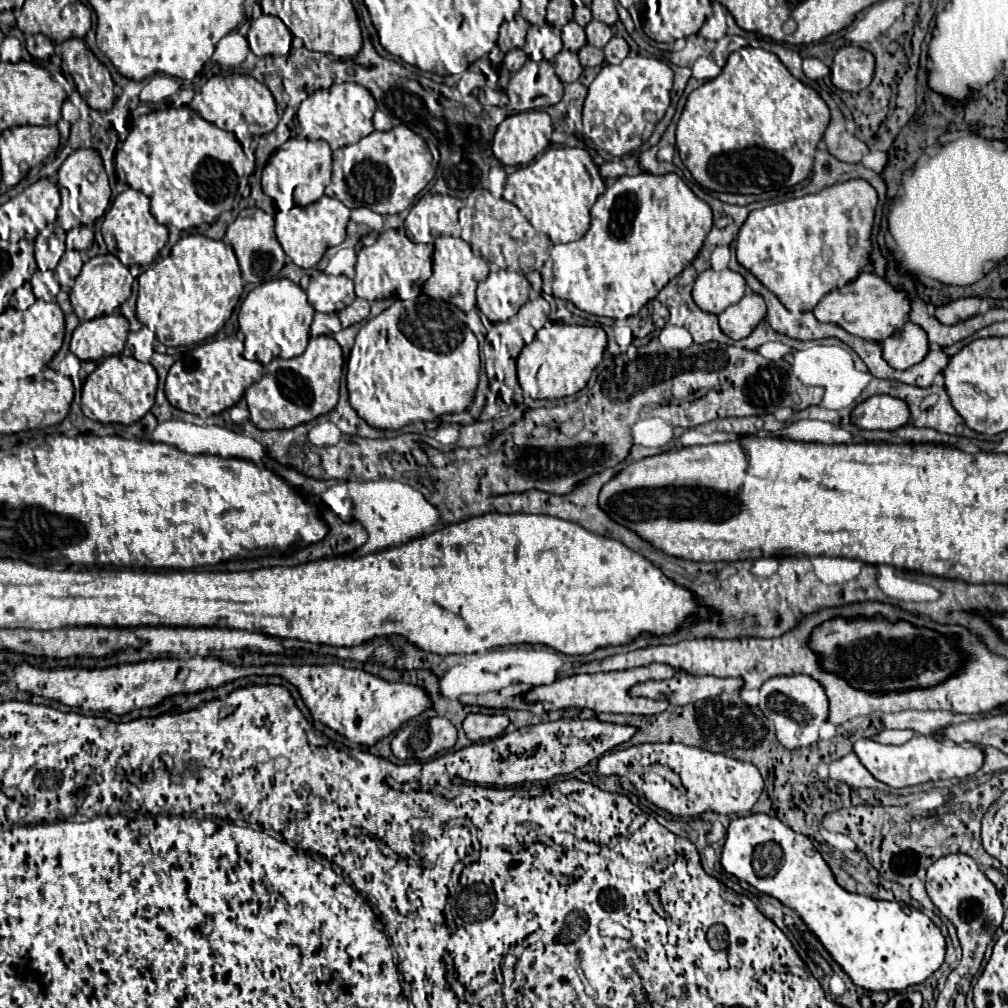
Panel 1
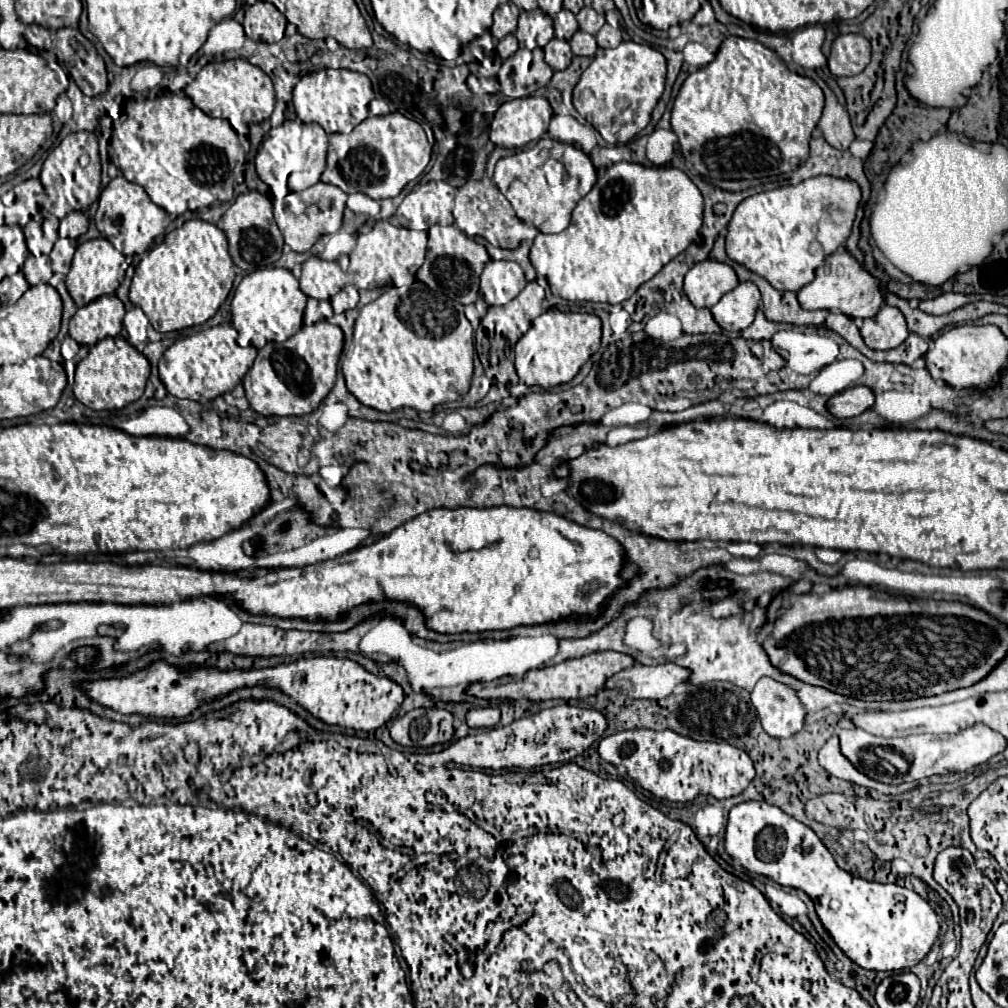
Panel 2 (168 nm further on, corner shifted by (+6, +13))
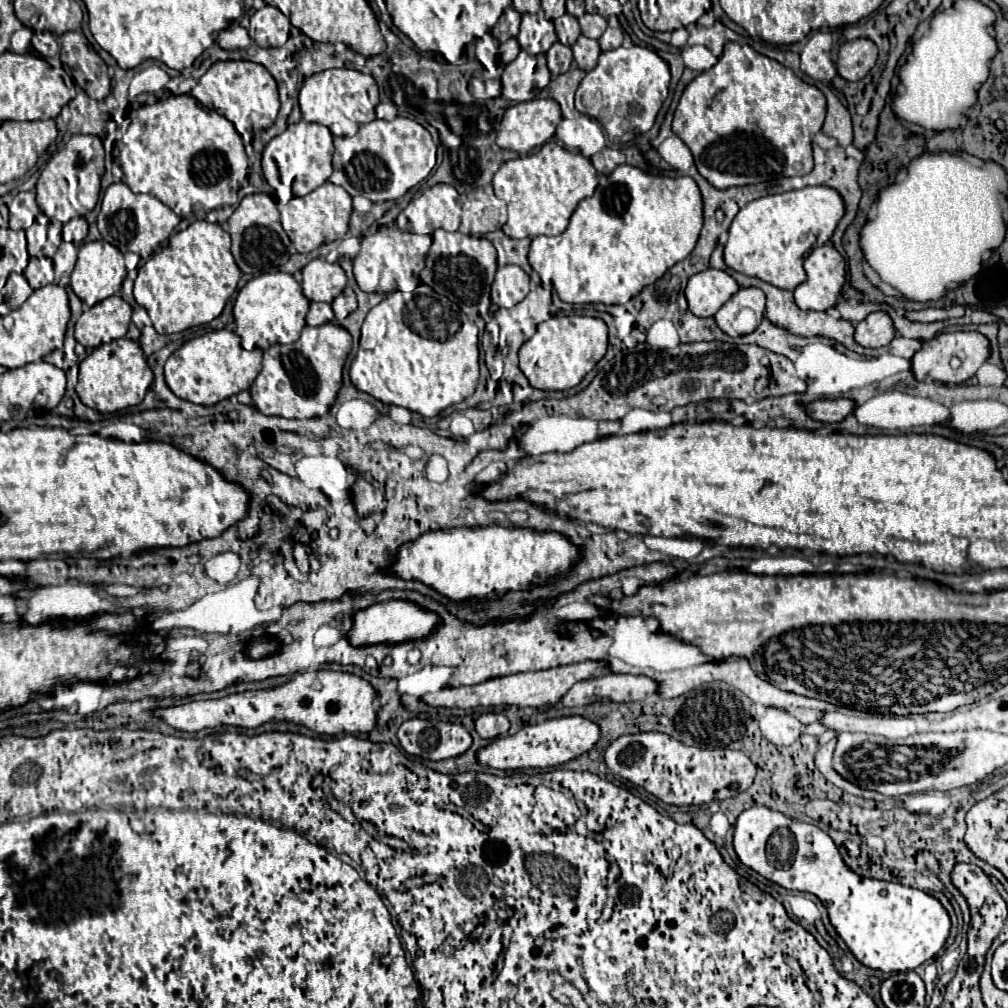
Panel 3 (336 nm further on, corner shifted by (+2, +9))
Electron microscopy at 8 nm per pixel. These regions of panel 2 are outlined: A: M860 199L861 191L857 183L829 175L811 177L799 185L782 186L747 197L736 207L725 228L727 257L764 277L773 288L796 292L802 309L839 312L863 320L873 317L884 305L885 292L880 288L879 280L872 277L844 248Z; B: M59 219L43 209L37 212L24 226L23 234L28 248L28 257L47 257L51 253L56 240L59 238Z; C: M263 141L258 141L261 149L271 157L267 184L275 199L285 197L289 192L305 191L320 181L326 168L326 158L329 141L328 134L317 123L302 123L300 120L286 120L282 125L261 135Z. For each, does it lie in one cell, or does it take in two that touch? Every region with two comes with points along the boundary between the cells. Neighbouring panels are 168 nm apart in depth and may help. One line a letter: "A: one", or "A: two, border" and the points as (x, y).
A: two, border (843, 247), (839, 247), (822, 263), (813, 272), (812, 279), (796, 292)
B: one
C: one

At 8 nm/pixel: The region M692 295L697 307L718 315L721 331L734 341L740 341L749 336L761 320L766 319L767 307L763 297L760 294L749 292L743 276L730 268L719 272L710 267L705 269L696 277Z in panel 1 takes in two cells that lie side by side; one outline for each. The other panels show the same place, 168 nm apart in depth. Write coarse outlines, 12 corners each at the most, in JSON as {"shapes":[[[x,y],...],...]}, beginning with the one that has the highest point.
{"shapes":[[[730,268],[705,269],[696,277],[697,307],[721,314],[747,293]],[[747,291],[718,314],[726,336],[740,341],[766,319],[763,297]]]}

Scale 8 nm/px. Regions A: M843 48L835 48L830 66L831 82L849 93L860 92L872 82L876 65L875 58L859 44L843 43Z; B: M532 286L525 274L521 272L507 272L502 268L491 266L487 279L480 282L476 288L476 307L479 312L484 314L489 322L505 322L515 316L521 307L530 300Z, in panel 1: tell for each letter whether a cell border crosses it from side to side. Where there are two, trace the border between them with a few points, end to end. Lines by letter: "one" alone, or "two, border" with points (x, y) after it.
A: one
B: one

